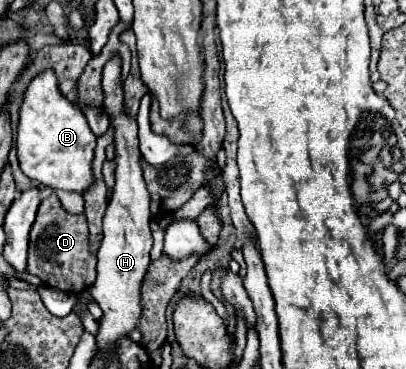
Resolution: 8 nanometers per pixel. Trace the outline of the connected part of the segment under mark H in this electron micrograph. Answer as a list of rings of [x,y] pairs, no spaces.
[[[119,55],[111,57],[103,67],[101,77],[103,89],[103,109],[115,129],[115,187],[111,201],[107,205],[107,213],[103,217],[103,241],[99,249],[97,263],[97,281],[89,287],[89,293],[103,309],[103,319],[99,321],[101,329],[97,333],[99,351],[107,351],[115,345],[115,339],[127,335],[127,331],[137,329],[141,307],[139,307],[139,291],[143,275],[149,267],[149,251],[153,245],[151,237],[151,195],[143,181],[141,169],[141,151],[137,141],[137,121],[125,113],[123,107],[123,83],[121,83],[121,59]]]

